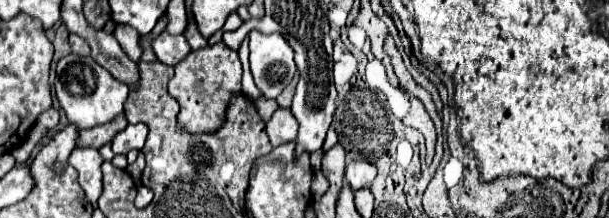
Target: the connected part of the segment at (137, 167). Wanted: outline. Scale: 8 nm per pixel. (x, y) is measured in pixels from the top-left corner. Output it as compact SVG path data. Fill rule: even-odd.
M139 151L136 161L133 164L127 166L128 173L131 175L136 185L141 184L141 175L145 168L145 165L145 156L142 151Z

